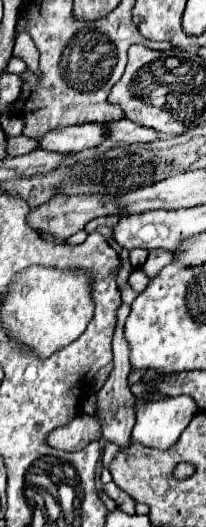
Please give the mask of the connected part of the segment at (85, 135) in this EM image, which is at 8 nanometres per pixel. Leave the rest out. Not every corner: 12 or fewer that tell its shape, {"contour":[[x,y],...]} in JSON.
{"contour":[[102,124],[60,126],[36,142],[72,154],[106,140]]}

